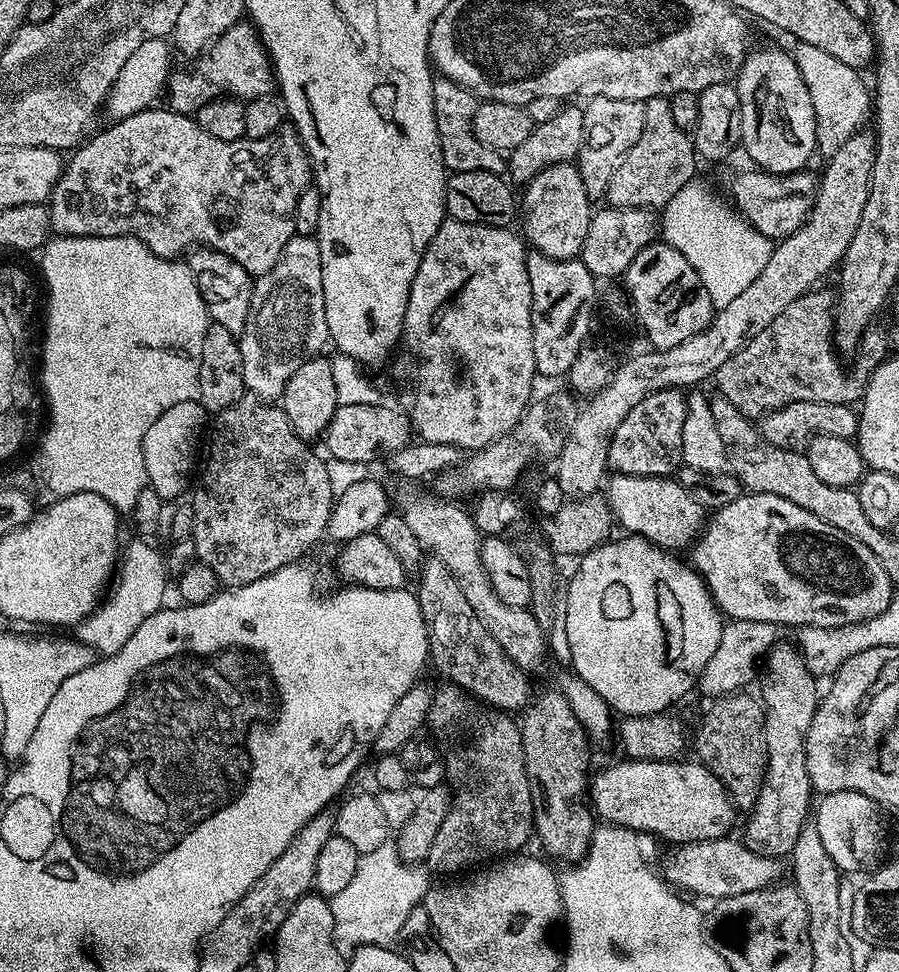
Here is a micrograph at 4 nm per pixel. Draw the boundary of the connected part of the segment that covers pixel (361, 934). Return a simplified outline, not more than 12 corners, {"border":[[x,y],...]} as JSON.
{"border":[[392,842],[330,900],[341,949],[391,945],[429,873]]}

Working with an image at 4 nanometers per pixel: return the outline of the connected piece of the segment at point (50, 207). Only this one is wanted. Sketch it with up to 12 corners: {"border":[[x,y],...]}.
{"border":[[151,106],[89,135],[52,232],[261,276],[314,180],[291,127]]}

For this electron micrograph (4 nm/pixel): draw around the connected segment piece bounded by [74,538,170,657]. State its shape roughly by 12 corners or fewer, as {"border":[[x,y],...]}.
{"border":[[151,543],[122,548],[114,583],[75,639],[101,657],[165,607],[170,573]]}

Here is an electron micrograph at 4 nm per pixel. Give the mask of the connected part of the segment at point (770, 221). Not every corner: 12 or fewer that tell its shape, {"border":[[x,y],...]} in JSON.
{"border":[[812,170],[740,172],[731,203],[773,242],[806,222]]}

